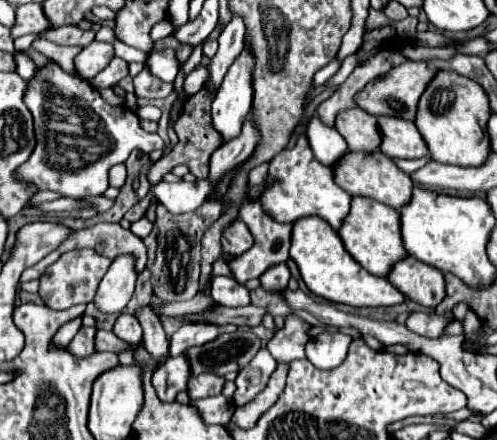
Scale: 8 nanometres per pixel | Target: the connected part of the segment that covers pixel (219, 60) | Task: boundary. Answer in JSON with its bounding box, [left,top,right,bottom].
[205,16,245,87]

